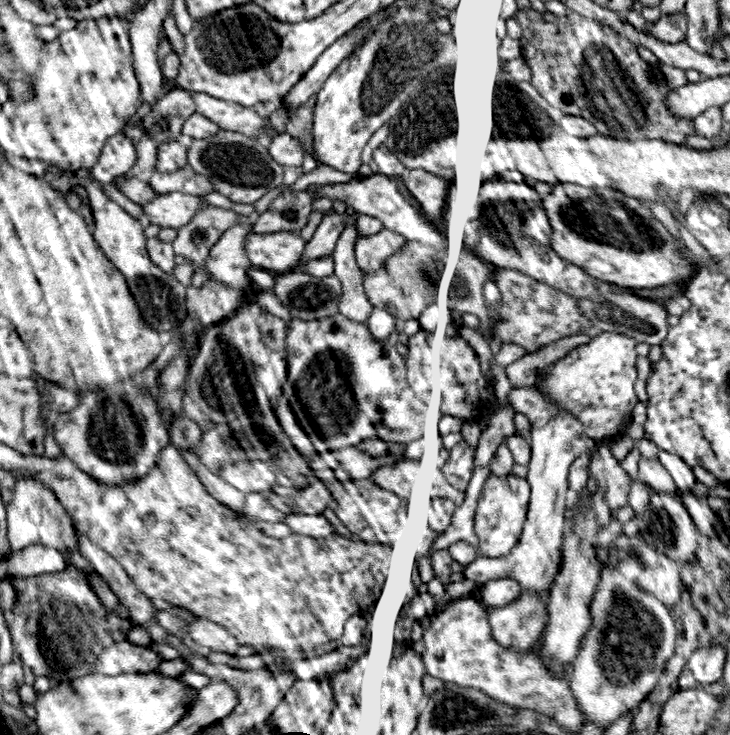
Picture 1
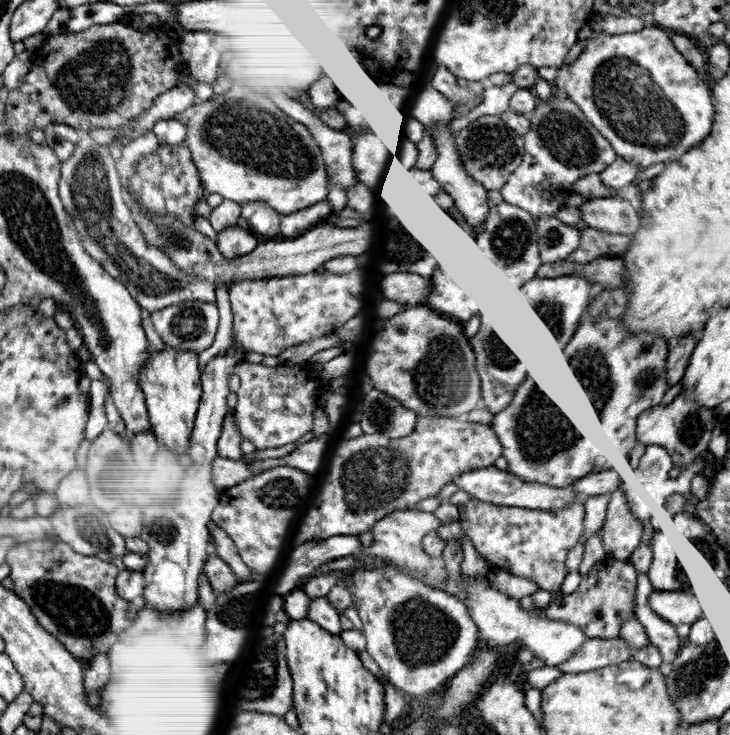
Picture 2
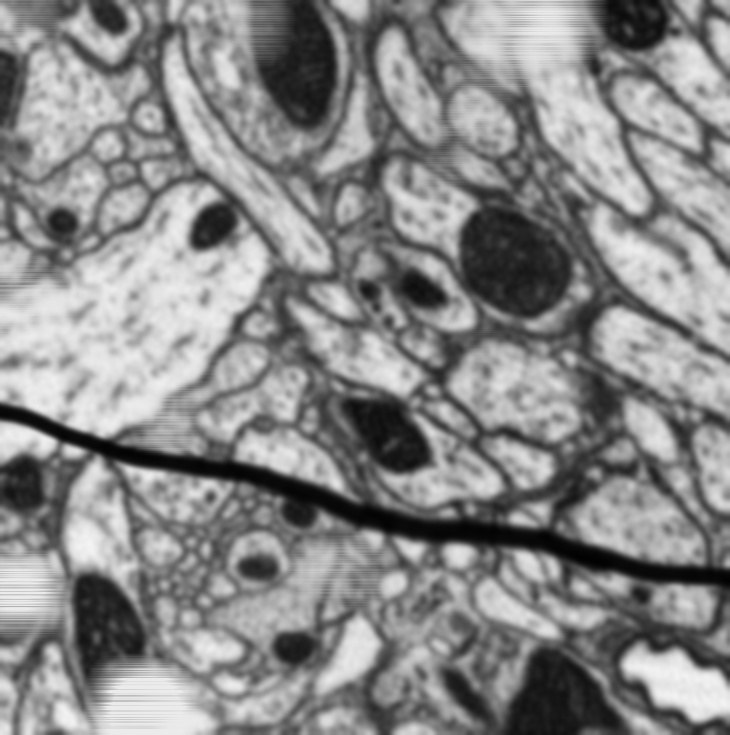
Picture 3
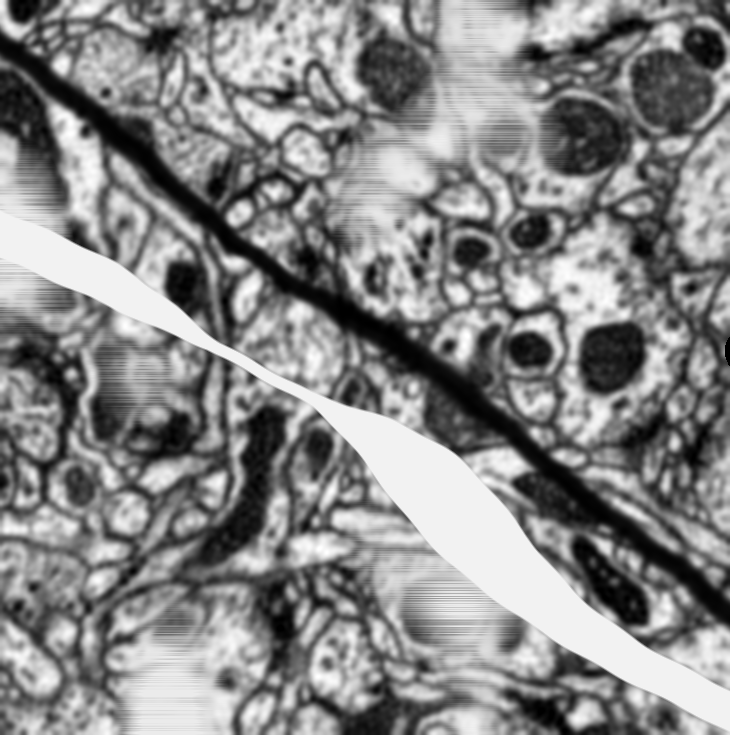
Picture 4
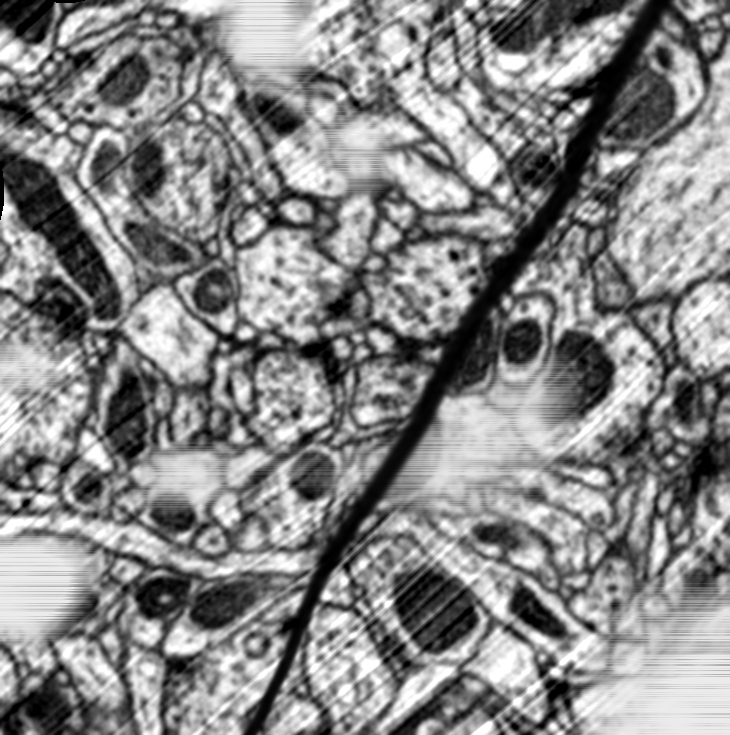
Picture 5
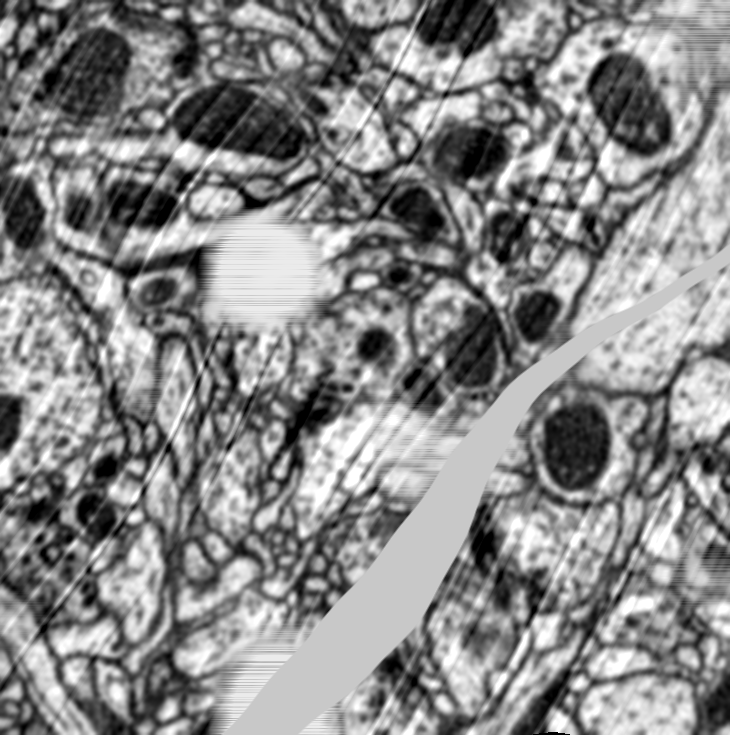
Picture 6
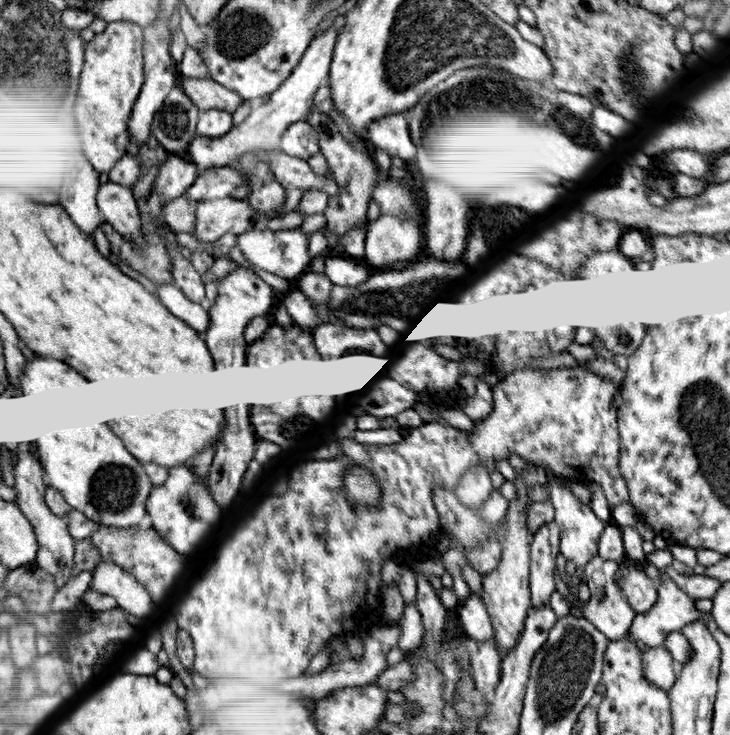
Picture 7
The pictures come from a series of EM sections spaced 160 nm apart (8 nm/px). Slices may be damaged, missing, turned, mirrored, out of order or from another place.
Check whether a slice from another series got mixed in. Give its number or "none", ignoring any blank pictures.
3

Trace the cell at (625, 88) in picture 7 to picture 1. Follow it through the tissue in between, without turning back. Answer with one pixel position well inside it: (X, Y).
(589, 71)

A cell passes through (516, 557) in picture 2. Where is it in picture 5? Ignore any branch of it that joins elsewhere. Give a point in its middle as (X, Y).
(565, 533)

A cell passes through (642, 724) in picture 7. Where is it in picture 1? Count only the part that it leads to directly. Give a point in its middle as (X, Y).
(688, 714)

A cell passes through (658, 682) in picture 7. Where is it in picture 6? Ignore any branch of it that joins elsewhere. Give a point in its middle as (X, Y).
(100, 638)

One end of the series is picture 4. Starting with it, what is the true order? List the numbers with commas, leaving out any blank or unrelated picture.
4, 5, 2, 6, 1, 7

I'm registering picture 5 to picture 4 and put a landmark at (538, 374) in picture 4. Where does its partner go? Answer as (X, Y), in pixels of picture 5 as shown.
(522, 371)

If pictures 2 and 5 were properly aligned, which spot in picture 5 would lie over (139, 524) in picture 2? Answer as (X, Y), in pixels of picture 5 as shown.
(147, 504)

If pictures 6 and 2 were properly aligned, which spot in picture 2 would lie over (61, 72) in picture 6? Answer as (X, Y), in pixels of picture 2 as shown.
(68, 74)

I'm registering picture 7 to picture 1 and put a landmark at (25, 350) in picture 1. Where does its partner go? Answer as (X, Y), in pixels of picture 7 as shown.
(80, 377)

